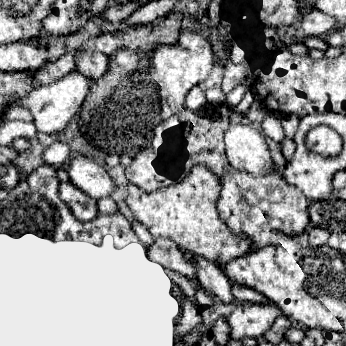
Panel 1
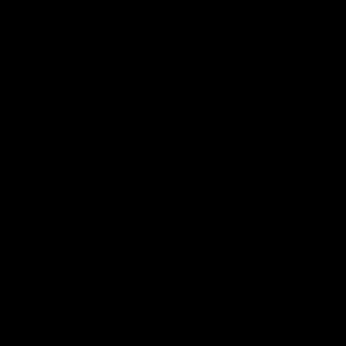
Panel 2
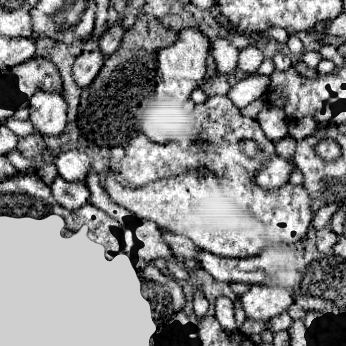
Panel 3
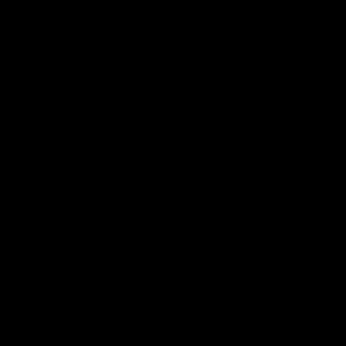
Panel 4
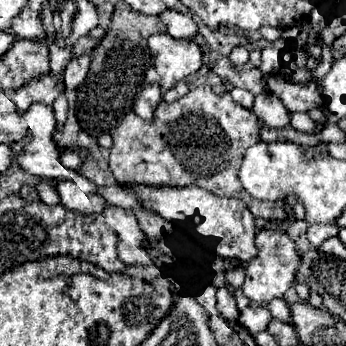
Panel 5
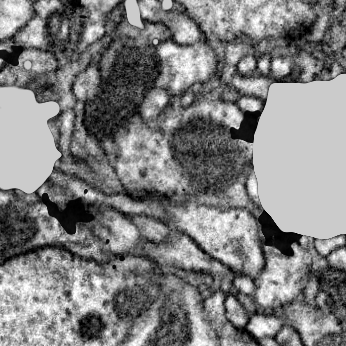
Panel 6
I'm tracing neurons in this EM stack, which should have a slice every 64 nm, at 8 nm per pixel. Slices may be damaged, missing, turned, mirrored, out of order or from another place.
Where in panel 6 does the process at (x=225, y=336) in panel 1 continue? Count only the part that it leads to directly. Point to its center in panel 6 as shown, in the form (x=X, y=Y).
(x=236, y=313)

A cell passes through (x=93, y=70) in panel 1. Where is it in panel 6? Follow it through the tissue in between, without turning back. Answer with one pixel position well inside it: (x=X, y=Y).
(x=87, y=88)

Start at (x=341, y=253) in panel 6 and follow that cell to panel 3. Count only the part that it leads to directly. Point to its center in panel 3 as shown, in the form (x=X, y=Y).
(x=344, y=249)

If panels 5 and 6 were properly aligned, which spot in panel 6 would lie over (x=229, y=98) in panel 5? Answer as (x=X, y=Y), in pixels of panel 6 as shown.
(x=237, y=106)

